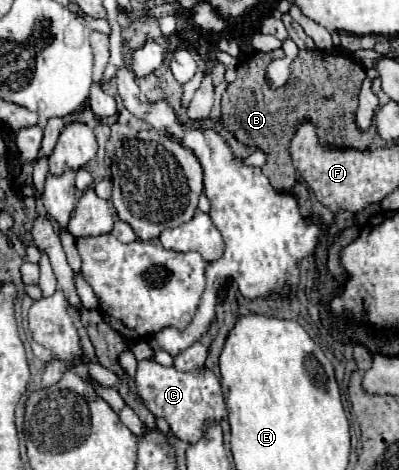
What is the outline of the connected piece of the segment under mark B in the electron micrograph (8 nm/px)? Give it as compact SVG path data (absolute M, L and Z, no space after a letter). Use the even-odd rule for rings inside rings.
M273 50L267 54L255 52L237 66L237 78L227 86L221 100L221 120L241 142L257 146L267 154L267 164L263 166L265 176L269 176L275 190L287 192L287 180L293 180L289 140L295 134L295 126L305 116L309 116L313 124L321 122L321 138L329 148L365 150L375 136L375 126L365 132L357 130L357 96L367 74L351 58L335 52L299 50L299 56L291 64L289 82L279 90L269 90L265 82L265 68L275 58L283 58L283 50Z

